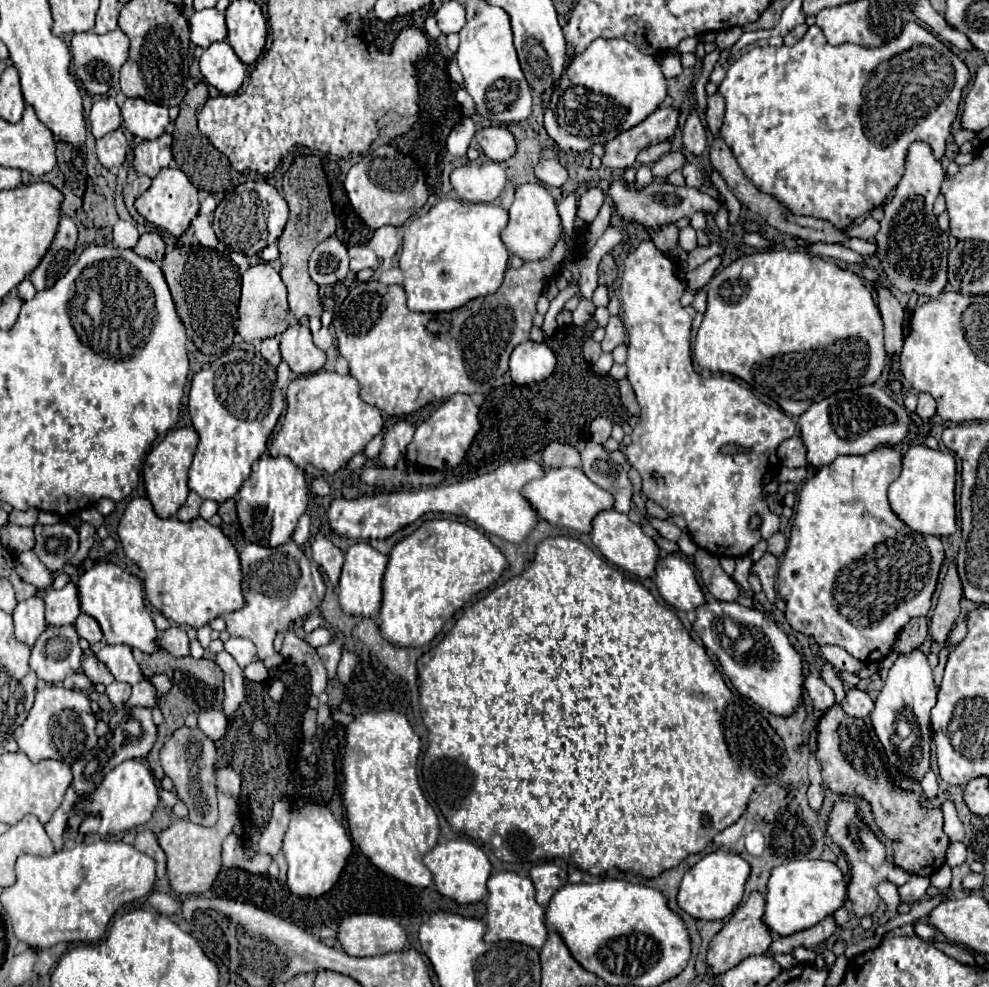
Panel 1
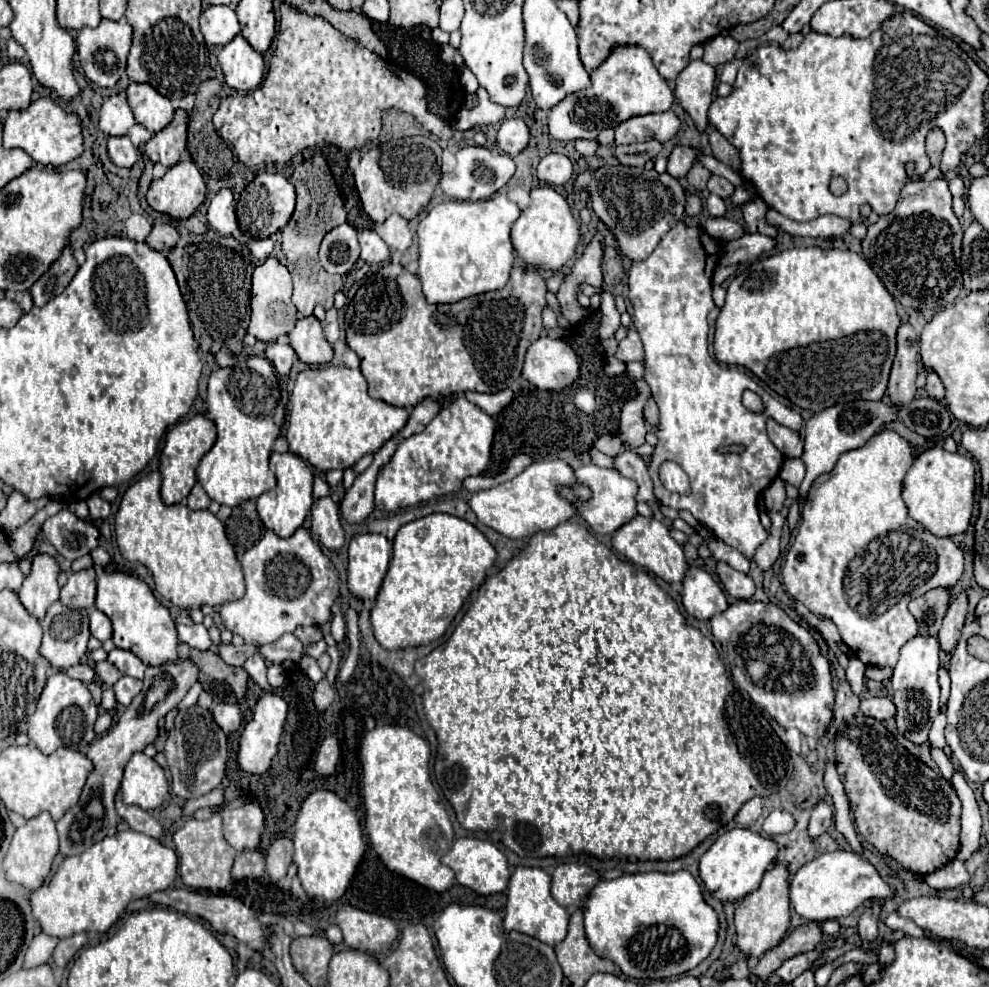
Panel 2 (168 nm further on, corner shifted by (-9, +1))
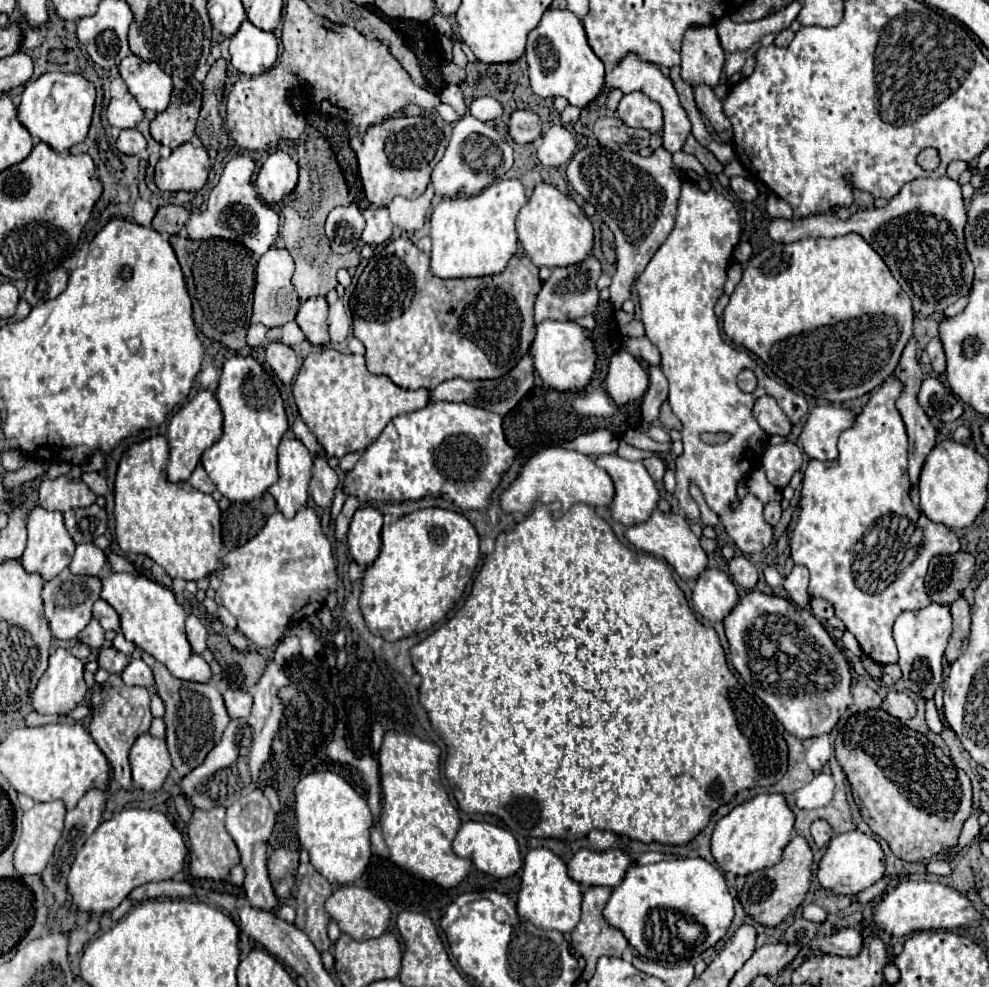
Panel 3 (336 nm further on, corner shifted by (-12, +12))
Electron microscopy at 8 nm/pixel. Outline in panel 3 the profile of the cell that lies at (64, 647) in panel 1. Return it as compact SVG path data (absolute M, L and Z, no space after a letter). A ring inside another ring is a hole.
M67 569L61 571L53 581L45 583L43 601L45 601L45 617L49 621L51 635L63 641L77 639L77 635L91 621L91 607L99 599L99 593L101 593L101 581L97 577L77 577L71 575Z

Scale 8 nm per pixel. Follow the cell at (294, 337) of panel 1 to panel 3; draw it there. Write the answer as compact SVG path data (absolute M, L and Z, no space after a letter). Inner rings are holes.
M325 297L307 299L297 313L297 325L305 333L307 341L315 347L323 347L329 343L327 335L327 301Z

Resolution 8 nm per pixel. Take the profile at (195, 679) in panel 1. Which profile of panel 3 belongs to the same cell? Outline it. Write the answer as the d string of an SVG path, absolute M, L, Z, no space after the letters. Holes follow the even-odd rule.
M209 635L207 647L213 651L215 659L219 661L223 669L223 679L231 689L247 691L257 683L261 677L261 671L265 669L265 657L257 651L253 653L239 653L229 645L229 641L223 635Z

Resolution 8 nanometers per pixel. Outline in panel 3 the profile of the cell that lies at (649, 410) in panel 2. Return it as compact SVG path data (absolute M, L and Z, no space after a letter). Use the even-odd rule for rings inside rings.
M663 403L663 405L661 405L659 421L661 421L661 423L663 423L663 427L667 427L667 429L679 429L679 427L681 427L681 421L673 415L673 411L671 411L669 403Z

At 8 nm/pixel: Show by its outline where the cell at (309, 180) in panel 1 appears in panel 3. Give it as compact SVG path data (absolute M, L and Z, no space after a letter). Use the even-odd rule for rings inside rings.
M319 137L315 141L307 141L299 145L299 183L295 191L285 197L283 207L283 223L281 223L281 237L285 241L285 249L291 253L295 261L295 275L293 275L293 287L299 293L301 301L307 301L309 297L327 295L331 289L335 289L337 283L337 271L357 267L361 261L361 255L357 251L351 251L347 255L337 255L331 251L329 241L325 239L323 223L331 209L337 205L349 205L349 191L341 173L341 167L325 141L325 137Z

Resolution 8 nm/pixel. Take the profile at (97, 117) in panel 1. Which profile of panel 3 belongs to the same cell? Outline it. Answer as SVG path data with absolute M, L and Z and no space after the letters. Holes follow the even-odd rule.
M125 93L121 99L111 99L107 107L107 121L117 129L133 129L141 117L141 107L131 93Z

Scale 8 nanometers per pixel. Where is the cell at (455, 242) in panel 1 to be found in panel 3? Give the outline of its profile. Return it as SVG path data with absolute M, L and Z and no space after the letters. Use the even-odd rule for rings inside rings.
M517 179L495 181L473 197L443 197L431 215L431 273L441 279L467 279L501 273L517 251L515 217L527 203Z

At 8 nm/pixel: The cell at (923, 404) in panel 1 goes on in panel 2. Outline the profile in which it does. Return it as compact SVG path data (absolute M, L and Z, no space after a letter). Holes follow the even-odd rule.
M926 370L926 374L928 374L928 380L926 380L924 390L928 392L928 396L930 396L930 398L942 400L942 398L944 398L944 384L942 384L942 380L940 380L940 378L938 378L938 374L936 374L936 372L932 372L932 370Z

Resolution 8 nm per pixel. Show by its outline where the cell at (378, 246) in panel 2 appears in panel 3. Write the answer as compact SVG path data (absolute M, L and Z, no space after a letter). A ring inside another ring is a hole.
M369 207L363 211L363 217L365 217L367 225L363 229L361 239L367 245L379 245L379 243L389 241L393 225L389 219L389 211L385 207Z

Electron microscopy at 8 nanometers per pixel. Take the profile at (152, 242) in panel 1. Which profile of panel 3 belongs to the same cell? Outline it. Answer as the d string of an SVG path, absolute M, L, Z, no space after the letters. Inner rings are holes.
M165 205L157 211L151 227L159 233L169 233L169 235L175 235L181 231L181 227L185 227L189 219L189 211L179 207L179 205Z

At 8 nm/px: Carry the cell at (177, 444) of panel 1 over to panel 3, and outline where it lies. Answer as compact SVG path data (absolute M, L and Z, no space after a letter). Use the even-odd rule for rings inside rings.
M199 391L169 421L167 439L169 439L169 449L171 449L171 461L167 467L167 479L171 483L187 481L191 477L191 473L195 471L195 467L201 459L201 453L205 449L209 449L221 437L221 433L223 433L221 429L223 429L223 415L221 415L221 407L219 407L215 395L209 391Z

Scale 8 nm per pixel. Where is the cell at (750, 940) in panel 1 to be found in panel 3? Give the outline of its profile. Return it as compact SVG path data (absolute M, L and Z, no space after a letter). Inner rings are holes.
M795 837L783 851L783 857L777 865L769 867L769 869L761 869L755 871L753 875L745 877L745 885L743 891L739 895L739 901L743 905L743 911L757 923L761 923L763 927L777 927L783 921L787 921L789 917L795 915L797 907L803 903L805 893L811 887L811 871L813 867L813 853L811 847L807 845L807 841L803 837Z

